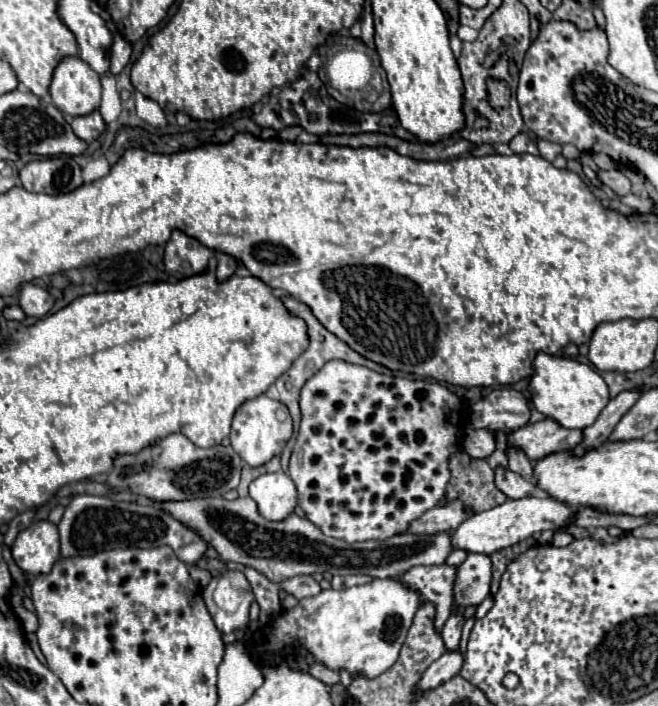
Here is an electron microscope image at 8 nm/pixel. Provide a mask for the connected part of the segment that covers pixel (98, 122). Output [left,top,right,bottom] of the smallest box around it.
[72,110,106,142]

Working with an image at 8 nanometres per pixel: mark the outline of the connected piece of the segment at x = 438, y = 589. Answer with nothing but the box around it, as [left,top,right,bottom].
[396,564,454,632]

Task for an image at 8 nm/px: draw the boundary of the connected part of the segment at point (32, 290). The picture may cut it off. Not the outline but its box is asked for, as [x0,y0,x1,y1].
[20,284,54,318]

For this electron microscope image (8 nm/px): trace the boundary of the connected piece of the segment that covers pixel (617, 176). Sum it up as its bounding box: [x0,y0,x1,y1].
[598,170,632,194]

